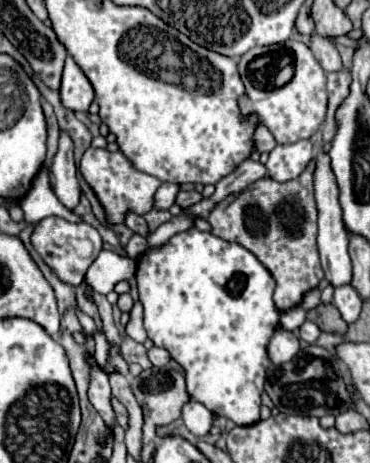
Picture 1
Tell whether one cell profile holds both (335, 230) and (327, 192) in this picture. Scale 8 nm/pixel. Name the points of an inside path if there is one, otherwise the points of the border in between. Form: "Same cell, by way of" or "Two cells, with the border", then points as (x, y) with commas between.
Same cell, by way of (334, 210)

